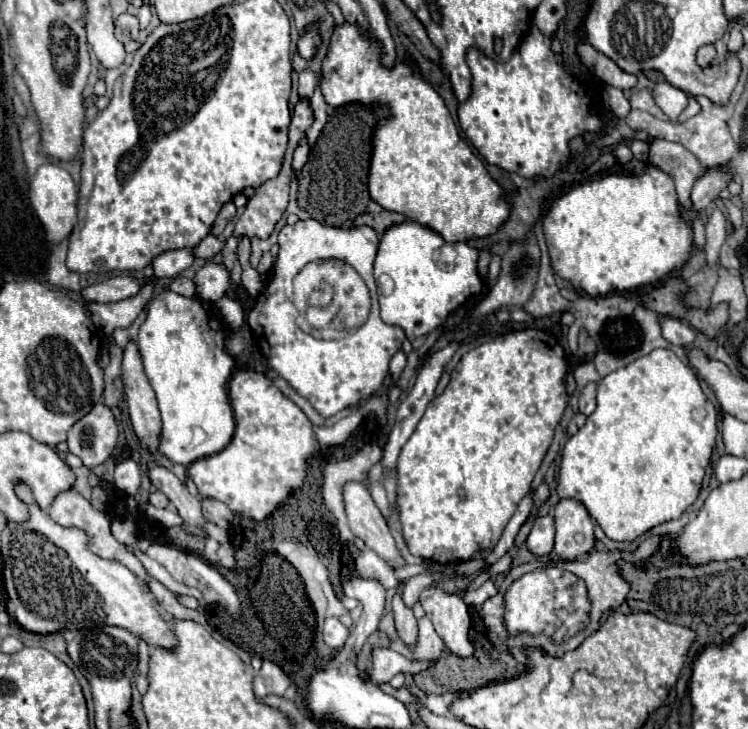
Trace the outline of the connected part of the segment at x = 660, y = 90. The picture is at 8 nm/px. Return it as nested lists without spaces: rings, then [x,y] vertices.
[[[656,82],[654,90],[652,90],[652,96],[654,96],[654,102],[656,106],[674,122],[678,120],[680,112],[686,108],[688,100],[686,100],[686,94],[674,86],[670,86],[668,82]]]

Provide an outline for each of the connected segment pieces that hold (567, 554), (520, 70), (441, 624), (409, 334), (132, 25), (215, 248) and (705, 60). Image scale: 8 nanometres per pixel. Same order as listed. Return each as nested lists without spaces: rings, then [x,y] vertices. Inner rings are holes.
[[[564,498],[554,506],[554,552],[560,560],[572,562],[594,548],[594,526],[582,502]]]
[[[532,26],[504,64],[486,58],[478,50],[470,50],[468,66],[474,74],[472,94],[458,108],[460,126],[482,158],[530,180],[538,176],[550,178],[568,162],[570,138],[602,128],[600,118],[590,112],[590,98],[584,86],[558,64],[550,44],[552,38]]]
[[[428,586],[420,594],[420,604],[446,648],[462,658],[472,656],[472,644],[468,640],[470,616],[462,598],[444,592],[440,586]]]
[[[402,222],[386,230],[380,240],[378,256],[374,261],[374,277],[376,279],[378,295],[380,295],[380,314],[384,322],[398,324],[404,328],[406,338],[414,342],[418,336],[426,336],[436,326],[440,326],[446,316],[464,304],[470,296],[480,294],[482,278],[478,276],[478,250],[468,246],[466,242],[444,242],[444,238],[428,226],[418,222]]]
[[[124,12],[124,14],[120,14],[116,18],[116,24],[114,26],[116,26],[116,38],[122,44],[126,44],[130,40],[136,40],[136,36],[138,36],[138,18],[136,16]]]
[[[209,234],[200,242],[200,244],[196,244],[196,248],[192,250],[192,254],[194,254],[196,258],[210,260],[210,258],[214,258],[214,256],[224,248],[224,246],[225,244],[216,236]]]
[[[708,44],[708,46],[700,46],[700,48],[698,48],[696,62],[704,68],[704,66],[710,66],[710,64],[712,64],[714,56],[716,56],[716,50],[714,50],[714,46],[712,46],[712,44]]]

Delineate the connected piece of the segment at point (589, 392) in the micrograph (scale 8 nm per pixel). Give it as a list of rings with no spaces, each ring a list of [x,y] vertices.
[[[588,384],[580,396],[580,412],[584,416],[590,416],[596,408],[596,384]]]

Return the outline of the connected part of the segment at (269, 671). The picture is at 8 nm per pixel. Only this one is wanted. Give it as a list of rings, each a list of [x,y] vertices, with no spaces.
[[[264,660],[262,668],[254,676],[254,694],[256,698],[264,698],[268,694],[282,696],[290,686],[290,678],[280,670],[280,666]]]

